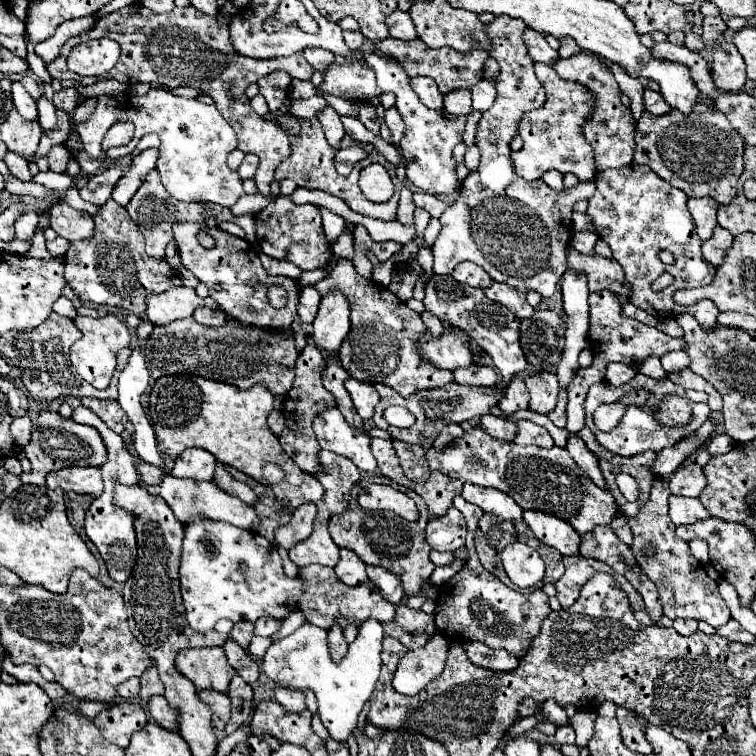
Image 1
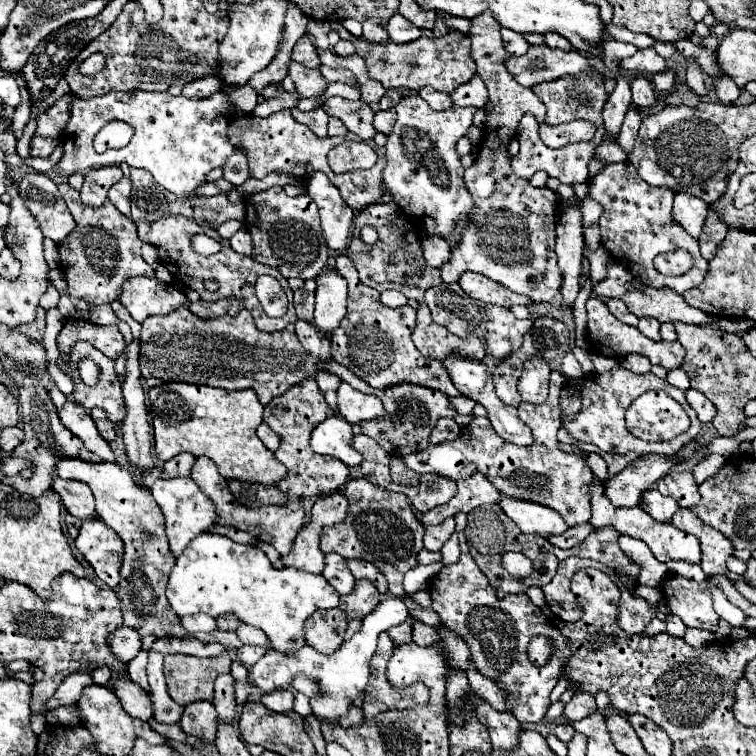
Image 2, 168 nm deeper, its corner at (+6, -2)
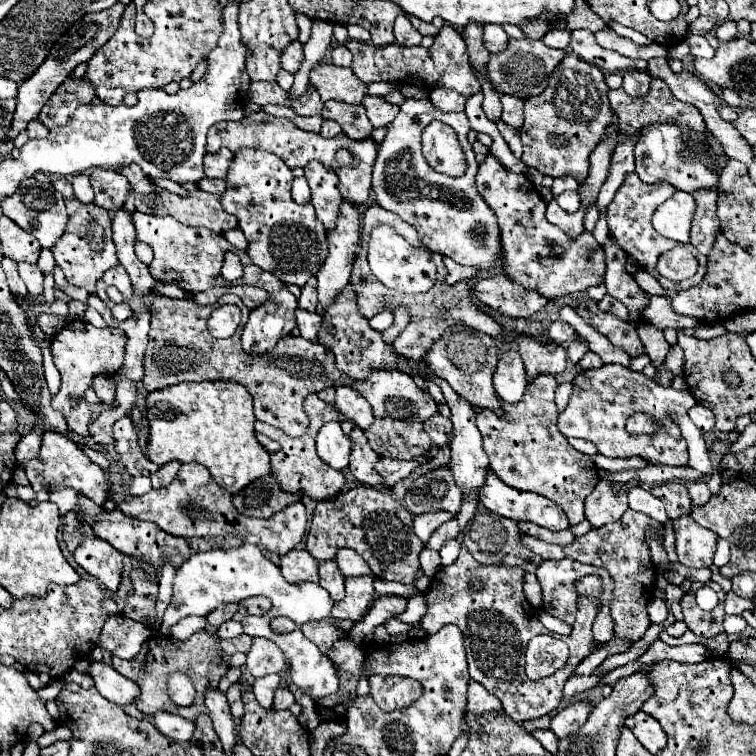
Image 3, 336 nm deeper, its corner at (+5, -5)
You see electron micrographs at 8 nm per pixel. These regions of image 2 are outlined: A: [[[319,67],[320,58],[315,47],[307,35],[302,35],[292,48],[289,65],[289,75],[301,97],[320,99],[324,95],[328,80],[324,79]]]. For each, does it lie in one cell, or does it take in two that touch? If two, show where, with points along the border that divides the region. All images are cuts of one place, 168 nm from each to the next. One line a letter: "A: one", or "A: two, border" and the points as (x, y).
A: two, border (291, 62), (295, 61), (306, 67), (318, 69)

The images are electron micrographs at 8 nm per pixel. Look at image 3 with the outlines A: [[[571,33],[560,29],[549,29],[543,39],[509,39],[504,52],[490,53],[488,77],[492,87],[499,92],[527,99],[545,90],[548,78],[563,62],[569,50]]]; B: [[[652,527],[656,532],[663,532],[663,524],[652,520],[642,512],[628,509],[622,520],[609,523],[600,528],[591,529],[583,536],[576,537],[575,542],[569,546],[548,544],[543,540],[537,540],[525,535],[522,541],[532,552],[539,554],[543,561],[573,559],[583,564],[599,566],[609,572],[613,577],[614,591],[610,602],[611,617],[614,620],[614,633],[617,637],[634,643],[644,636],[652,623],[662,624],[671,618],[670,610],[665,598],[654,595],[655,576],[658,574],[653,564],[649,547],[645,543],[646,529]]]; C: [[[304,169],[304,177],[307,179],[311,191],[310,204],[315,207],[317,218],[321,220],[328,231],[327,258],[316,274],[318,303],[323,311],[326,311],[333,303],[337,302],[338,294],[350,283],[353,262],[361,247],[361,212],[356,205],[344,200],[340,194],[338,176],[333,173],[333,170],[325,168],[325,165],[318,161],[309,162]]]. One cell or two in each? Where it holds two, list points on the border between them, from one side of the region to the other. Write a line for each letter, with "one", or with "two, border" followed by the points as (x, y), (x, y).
A: two, border (542, 39), (551, 47), (567, 50)
B: two, border (654, 596), (646, 605), (646, 612), (651, 623)
C: two, border (344, 200), (340, 204), (336, 225), (328, 231)

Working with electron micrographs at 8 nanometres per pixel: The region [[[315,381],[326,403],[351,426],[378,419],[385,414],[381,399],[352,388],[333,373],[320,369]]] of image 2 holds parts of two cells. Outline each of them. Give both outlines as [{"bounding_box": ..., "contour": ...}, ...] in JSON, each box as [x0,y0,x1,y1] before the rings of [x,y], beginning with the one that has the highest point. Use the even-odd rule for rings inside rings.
[{"bounding_box":[315,370,340,410],"contour":[[[319,370],[315,375],[315,381],[319,391],[326,399],[326,403],[330,405],[330,408],[337,410],[337,390],[340,385],[340,378],[328,371]]]},{"bounding_box":[336,381,385,426],"contour":[[[342,381],[337,390],[336,413],[353,426],[383,417],[385,409],[378,397],[362,393]]]}]

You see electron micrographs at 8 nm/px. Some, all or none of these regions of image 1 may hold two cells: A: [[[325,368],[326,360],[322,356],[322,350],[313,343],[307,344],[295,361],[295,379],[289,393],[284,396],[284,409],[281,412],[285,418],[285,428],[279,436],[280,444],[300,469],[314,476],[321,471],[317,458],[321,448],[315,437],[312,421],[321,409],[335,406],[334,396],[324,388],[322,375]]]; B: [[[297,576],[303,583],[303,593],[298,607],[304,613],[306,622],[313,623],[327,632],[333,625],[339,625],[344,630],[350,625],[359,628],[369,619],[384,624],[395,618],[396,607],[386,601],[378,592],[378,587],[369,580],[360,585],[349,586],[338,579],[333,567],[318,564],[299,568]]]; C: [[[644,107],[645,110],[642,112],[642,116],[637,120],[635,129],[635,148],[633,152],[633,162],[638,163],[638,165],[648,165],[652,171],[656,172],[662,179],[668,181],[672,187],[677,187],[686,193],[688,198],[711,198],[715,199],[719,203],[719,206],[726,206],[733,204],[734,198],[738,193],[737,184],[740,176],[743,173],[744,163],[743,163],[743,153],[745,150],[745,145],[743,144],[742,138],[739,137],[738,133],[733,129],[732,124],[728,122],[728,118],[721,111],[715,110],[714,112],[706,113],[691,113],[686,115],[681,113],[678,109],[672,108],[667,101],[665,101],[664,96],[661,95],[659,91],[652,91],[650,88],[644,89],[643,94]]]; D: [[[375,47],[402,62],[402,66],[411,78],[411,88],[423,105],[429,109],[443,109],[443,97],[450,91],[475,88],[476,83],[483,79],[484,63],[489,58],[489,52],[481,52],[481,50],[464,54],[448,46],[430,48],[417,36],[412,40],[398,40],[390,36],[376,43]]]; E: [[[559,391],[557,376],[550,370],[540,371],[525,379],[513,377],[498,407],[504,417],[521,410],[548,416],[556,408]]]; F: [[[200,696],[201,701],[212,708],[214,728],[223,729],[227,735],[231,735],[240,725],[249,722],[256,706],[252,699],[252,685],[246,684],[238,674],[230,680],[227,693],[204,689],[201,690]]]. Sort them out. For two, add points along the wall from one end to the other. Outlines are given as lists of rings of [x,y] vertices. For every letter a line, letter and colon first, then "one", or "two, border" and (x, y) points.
A: one
B: one
C: two, border (672, 108), (659, 115), (644, 110)
D: two, border (410, 77), (417, 75), (429, 76), (439, 91), (444, 94)
E: two, border (525, 379), (524, 384), (528, 393), (529, 409)
F: two, border (227, 693), (230, 700), (230, 715), (224, 729)

